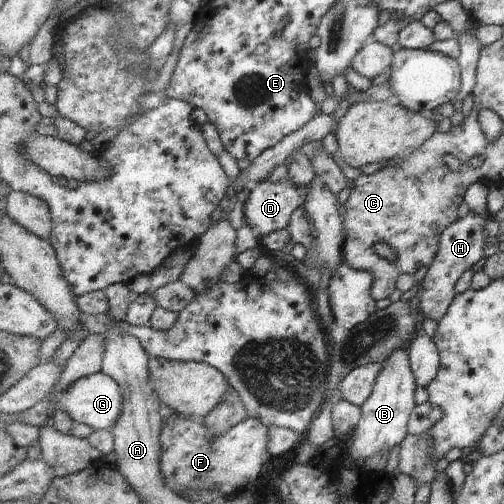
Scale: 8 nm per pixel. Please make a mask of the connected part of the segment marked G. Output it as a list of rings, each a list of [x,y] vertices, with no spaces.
[[[103,371],[79,378],[65,392],[57,392],[57,396],[59,396],[59,410],[67,410],[67,414],[73,420],[87,424],[93,431],[111,431],[115,424],[121,420],[123,408],[125,408],[125,396],[123,396],[119,384]]]

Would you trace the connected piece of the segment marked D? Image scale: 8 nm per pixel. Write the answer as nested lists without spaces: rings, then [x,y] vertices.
[[[291,177],[273,182],[260,182],[249,191],[244,204],[244,222],[260,237],[287,229],[293,212],[306,203],[310,186],[299,188]]]

